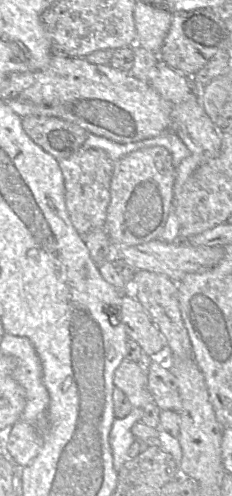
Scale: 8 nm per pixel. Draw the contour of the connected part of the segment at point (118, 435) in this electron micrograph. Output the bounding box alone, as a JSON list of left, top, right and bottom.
[109,407,142,471]

